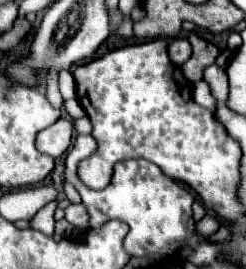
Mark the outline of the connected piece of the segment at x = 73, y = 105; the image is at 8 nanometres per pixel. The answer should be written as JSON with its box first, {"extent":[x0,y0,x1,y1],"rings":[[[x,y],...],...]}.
{"extent":[64,99,86,119],"rings":[[[69,99],[65,101],[64,108],[67,109],[67,113],[69,113],[69,117],[73,117],[73,119],[79,119],[79,117],[86,116],[86,113],[81,107],[78,99]]]}

